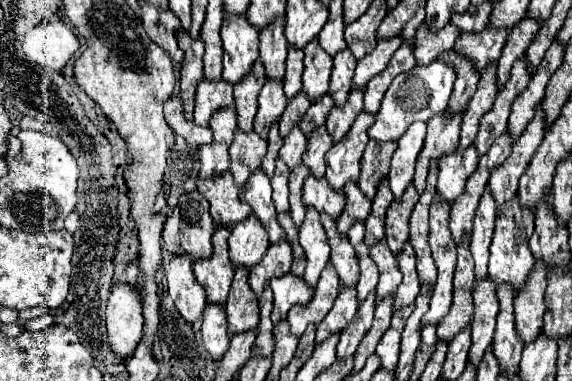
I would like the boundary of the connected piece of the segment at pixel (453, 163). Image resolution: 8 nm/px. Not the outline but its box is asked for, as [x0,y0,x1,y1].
[436,145,478,207]

